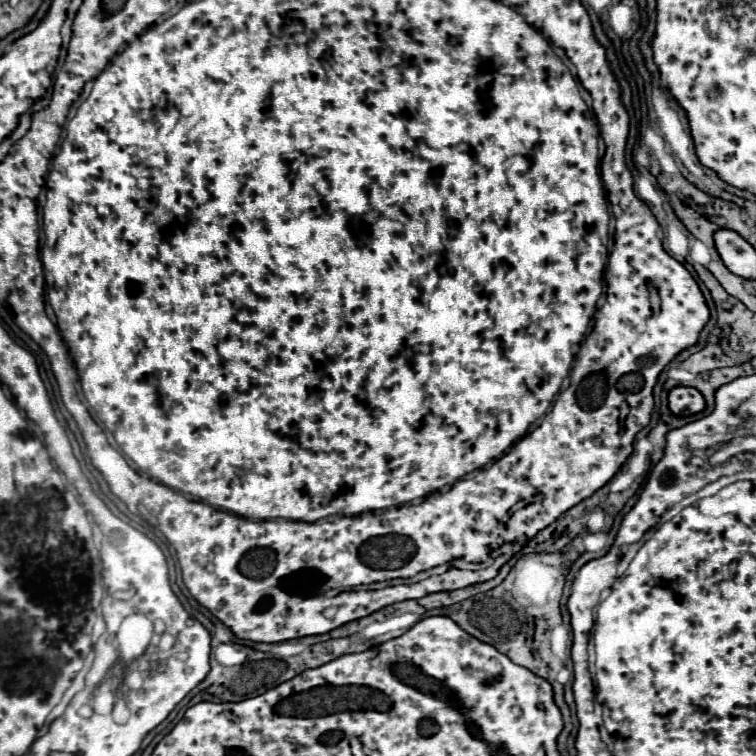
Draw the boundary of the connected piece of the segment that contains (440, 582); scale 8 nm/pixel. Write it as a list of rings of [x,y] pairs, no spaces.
[[[501,555],[495,559],[493,565],[479,569],[479,571],[469,571],[469,569],[455,569],[451,567],[447,573],[443,575],[433,575],[423,579],[423,597],[429,593],[437,593],[437,591],[451,591],[451,589],[461,589],[461,587],[469,587],[475,583],[483,583],[487,579],[493,579],[499,571],[499,567],[507,561],[507,555]]]

